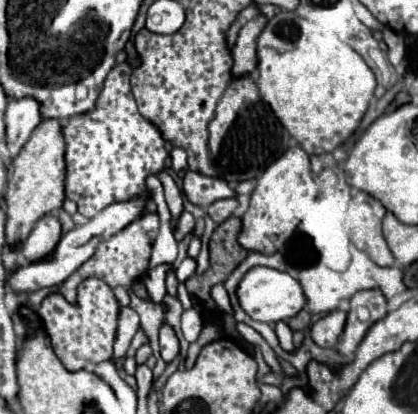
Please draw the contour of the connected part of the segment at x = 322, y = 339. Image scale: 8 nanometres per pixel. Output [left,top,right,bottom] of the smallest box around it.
[311,311,347,347]

